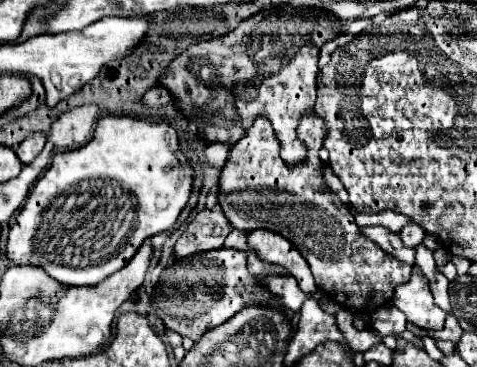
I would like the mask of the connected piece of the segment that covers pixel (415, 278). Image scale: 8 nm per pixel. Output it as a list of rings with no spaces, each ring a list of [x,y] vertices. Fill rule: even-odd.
[[[417,267],[413,269],[409,283],[395,289],[393,305],[407,315],[407,321],[431,331],[441,329],[447,317],[447,313],[433,303],[429,281],[425,275],[421,275],[421,271],[417,271]]]

